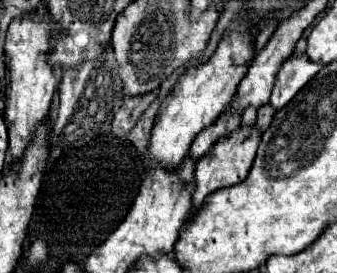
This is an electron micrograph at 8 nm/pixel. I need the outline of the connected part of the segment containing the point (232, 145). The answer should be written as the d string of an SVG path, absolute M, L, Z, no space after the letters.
M239 127L229 137L225 137L225 141L217 141L217 147L213 147L205 157L201 157L201 161L197 161L197 165L195 165L193 213L203 205L205 197L211 195L213 191L223 189L223 187L231 187L231 185L241 183L241 181L247 179L249 169L251 169L253 159L255 159L255 151L257 151L259 141L261 141L261 133L257 133L257 129Z

